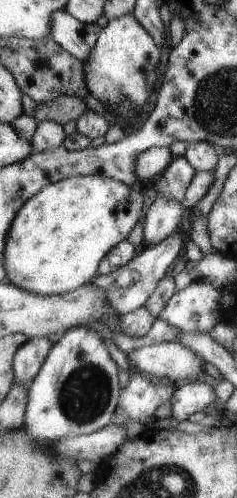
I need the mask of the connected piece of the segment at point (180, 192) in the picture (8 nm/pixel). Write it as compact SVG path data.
M175 156L175 159L161 174L161 179L152 194L157 196L163 194L164 198L183 202L185 191L196 175L195 169L189 164L189 161L184 156Z

